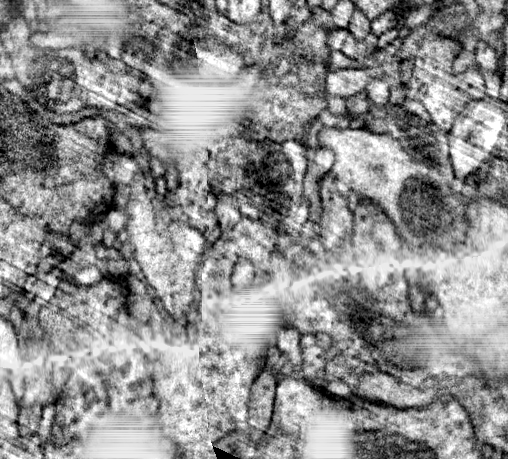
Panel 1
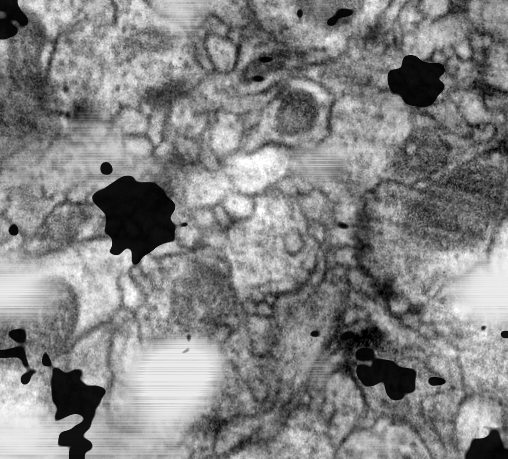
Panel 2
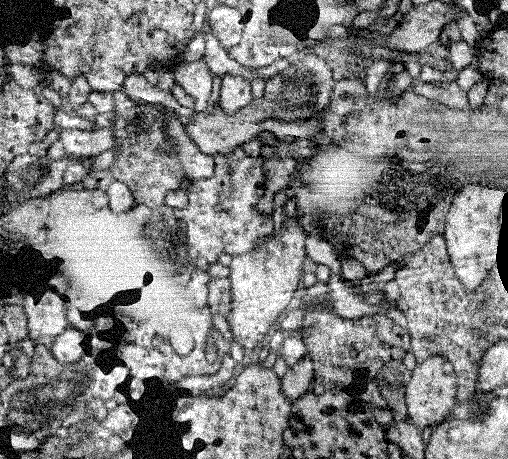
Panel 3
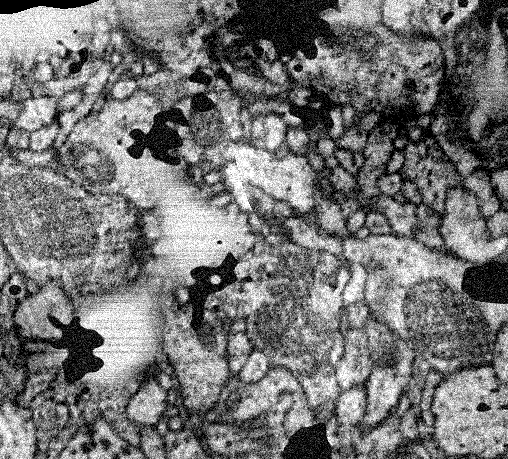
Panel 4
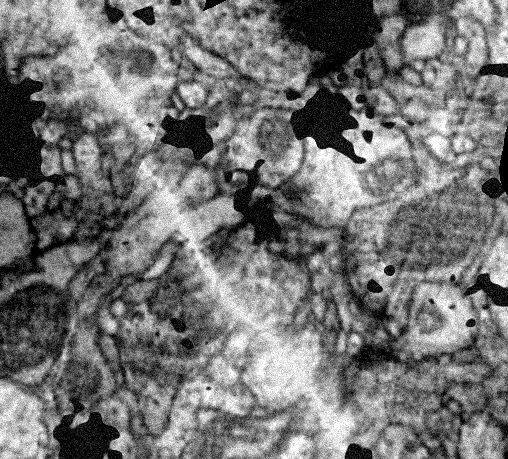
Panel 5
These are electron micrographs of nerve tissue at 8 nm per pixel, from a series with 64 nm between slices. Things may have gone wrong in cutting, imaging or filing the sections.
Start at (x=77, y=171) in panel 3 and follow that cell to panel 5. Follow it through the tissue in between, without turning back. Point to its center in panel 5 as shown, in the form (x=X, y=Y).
(x=88, y=230)

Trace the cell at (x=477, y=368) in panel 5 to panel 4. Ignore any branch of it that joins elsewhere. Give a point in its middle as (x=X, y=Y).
(x=43, y=361)

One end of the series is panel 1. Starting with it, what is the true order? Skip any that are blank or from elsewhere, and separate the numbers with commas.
1, 3, 2, 4, 5

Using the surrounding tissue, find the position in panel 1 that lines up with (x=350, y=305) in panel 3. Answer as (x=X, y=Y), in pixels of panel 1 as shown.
(x=82, y=272)

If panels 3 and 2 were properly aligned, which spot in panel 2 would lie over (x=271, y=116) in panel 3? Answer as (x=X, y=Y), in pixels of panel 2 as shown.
(x=269, y=141)

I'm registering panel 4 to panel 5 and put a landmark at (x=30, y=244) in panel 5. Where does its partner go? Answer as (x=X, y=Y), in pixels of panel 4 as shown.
(x=440, y=239)

